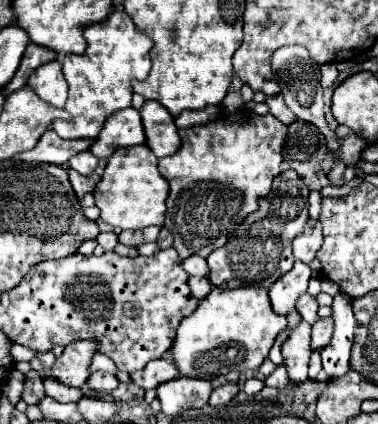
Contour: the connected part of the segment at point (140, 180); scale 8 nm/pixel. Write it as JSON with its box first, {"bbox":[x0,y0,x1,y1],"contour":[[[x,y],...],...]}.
{"bbox":[94,146,166,230],"contour":[[[130,146],[116,150],[104,170],[102,180],[94,188],[96,206],[100,208],[100,218],[120,230],[138,230],[146,226],[162,226],[166,212],[166,178],[158,174],[158,158],[154,152],[142,146]]]}

